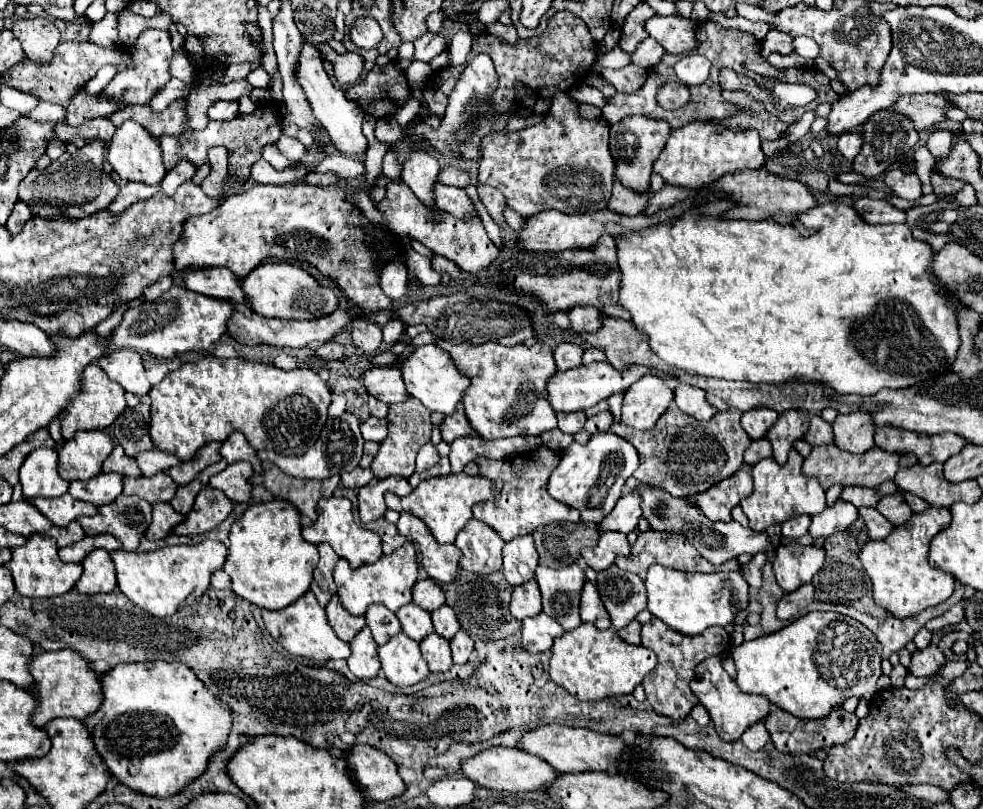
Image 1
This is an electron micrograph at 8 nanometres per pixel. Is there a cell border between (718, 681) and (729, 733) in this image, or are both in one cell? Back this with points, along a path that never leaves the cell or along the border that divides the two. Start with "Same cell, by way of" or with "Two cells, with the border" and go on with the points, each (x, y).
Same cell, by way of (731, 729)

